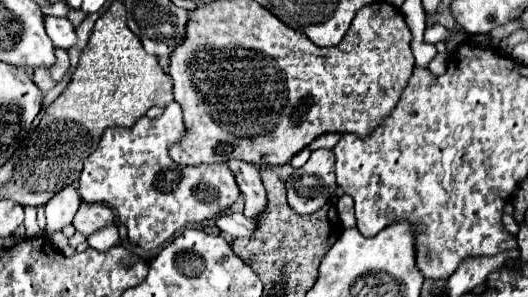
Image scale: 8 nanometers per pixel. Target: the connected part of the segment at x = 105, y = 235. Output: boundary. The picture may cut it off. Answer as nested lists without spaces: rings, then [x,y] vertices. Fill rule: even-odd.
[[[112,224],[112,226],[108,226],[108,228],[102,228],[102,230],[94,232],[94,234],[88,238],[88,244],[90,244],[92,248],[96,248],[98,252],[108,252],[108,248],[114,248],[118,242],[120,242],[120,238],[118,238],[118,228],[116,228],[116,224]]]

